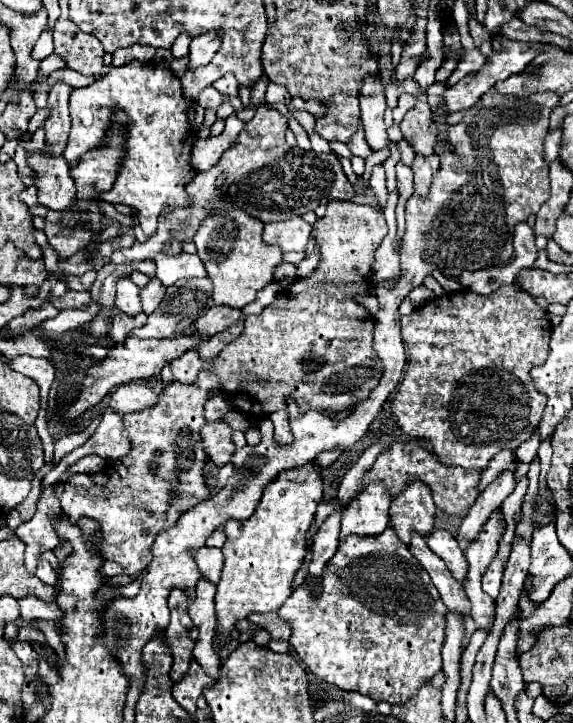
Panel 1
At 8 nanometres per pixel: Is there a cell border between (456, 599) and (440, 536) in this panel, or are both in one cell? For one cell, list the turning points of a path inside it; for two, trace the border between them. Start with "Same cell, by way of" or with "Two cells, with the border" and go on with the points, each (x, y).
Two cells, with the border (424, 536), (428, 547), (444, 561), (449, 572), (460, 583), (463, 583)

